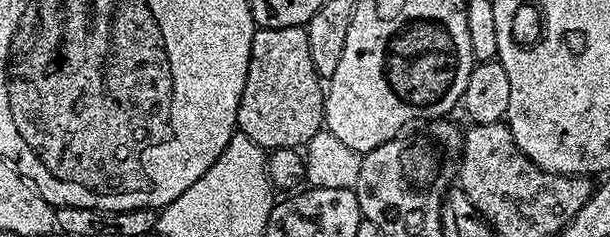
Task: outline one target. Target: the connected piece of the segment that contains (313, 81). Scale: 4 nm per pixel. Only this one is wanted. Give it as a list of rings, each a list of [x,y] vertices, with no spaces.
[[[300,26],[292,28],[255,29],[248,80],[244,80],[244,92],[240,96],[238,130],[267,152],[292,150],[305,147],[318,130],[323,129],[326,117],[326,96],[323,79],[318,77],[316,64],[312,64],[312,52],[308,52],[308,36]]]

